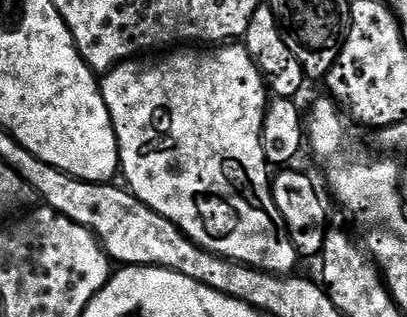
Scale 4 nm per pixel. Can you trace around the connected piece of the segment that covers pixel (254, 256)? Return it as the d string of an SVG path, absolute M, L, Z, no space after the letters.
M216 45L211 49L176 49L161 55L164 56L154 60L153 63L140 63L144 61L119 63L100 79L100 92L106 101L106 109L110 109L110 117L116 130L116 140L120 150L120 171L122 179L124 175L123 182L127 190L131 191L138 201L154 209L154 213L178 225L178 229L182 229L182 233L186 233L186 237L193 239L203 251L212 251L223 259L232 259L236 263L245 263L275 275L293 274L297 270L298 256L288 226L282 221L282 213L278 213L278 205L274 205L272 179L270 174L268 175L270 164L262 153L260 140L264 111L270 102L270 92L265 87L264 78L260 76L260 71L254 65L250 53L242 45Z

